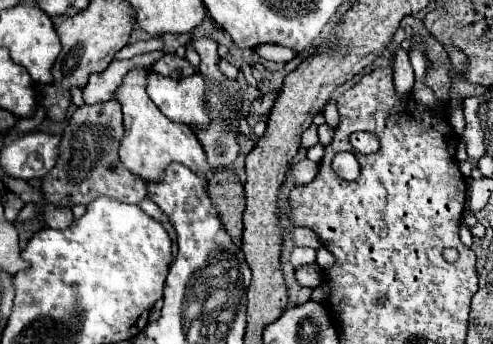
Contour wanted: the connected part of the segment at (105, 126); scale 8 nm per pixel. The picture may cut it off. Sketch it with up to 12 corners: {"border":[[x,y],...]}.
{"border":[[120,104],[70,118],[42,192],[54,206],[108,196],[140,204],[146,184],[118,158]]}

